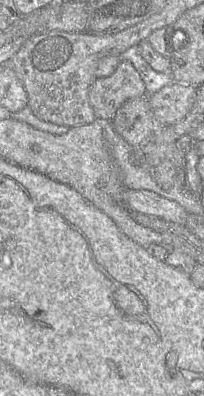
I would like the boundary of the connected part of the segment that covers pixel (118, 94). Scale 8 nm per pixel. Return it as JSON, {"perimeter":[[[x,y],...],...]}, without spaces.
{"perimeter":[[[120,60],[112,75],[96,78],[88,91],[96,120],[111,120],[125,102],[144,96],[144,82],[134,66],[126,60]]]}

